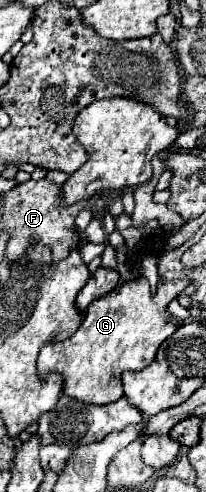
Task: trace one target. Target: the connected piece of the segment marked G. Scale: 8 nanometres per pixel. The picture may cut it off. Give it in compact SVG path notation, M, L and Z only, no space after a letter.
M145 277L127 281L125 285L121 285L121 289L107 293L105 297L93 301L93 305L89 305L89 309L85 311L83 323L79 325L79 329L65 341L55 341L49 343L41 349L39 359L37 359L37 371L39 377L45 379L49 377L49 373L59 373L63 377L63 395L81 401L81 403L89 403L89 405L107 405L113 403L117 399L123 397L123 387L121 387L121 373L123 371L139 371L145 369L153 359L155 353L159 349L159 345L181 325L179 319L173 319L167 313L167 305L181 295L181 291L189 285L189 279L179 279L179 281L159 281L157 293L151 295L149 293L149 283Z

